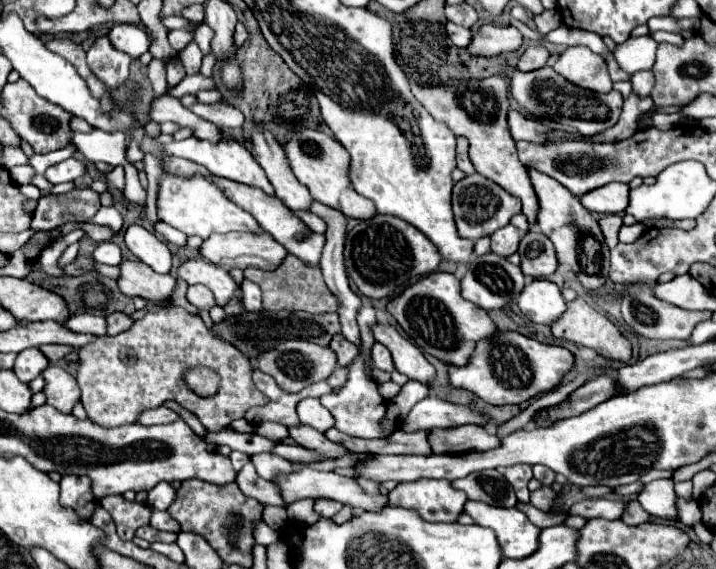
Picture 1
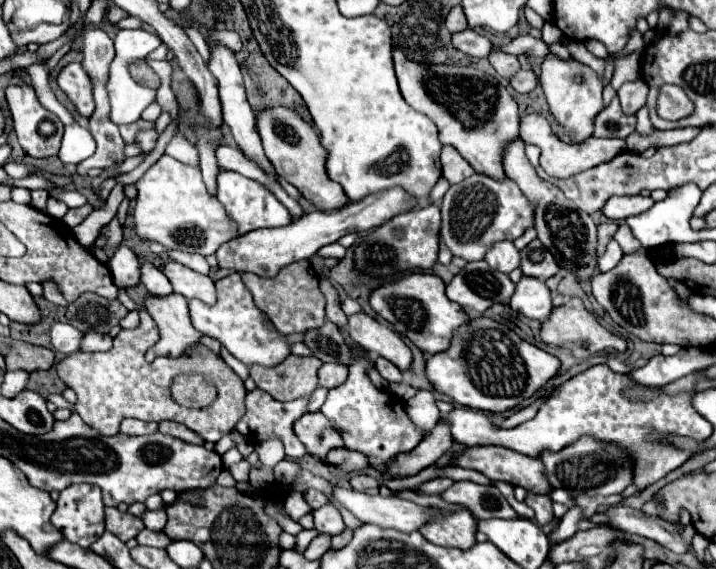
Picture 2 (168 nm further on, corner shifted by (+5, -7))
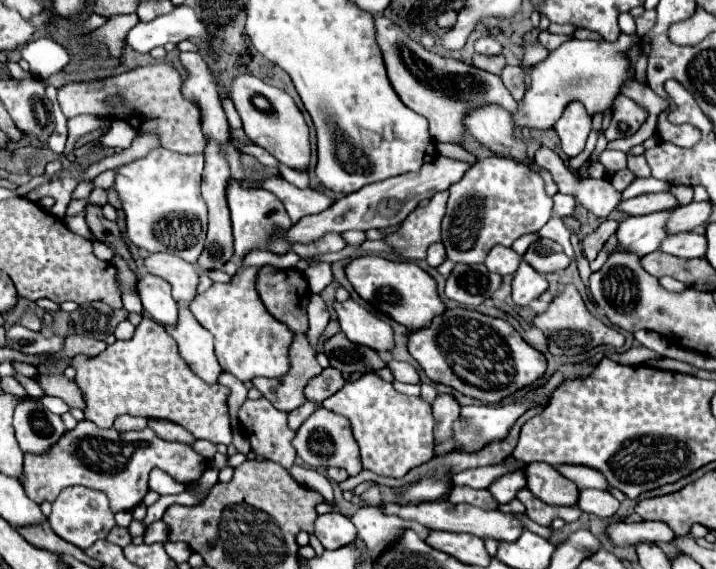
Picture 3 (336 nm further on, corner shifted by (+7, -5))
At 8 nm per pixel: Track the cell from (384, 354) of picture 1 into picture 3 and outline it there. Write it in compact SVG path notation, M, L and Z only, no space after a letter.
M390 360L388 368L394 372L394 378L398 382L406 382L406 384L420 384L420 374L416 372L414 366L410 366L408 362L398 362L398 360Z

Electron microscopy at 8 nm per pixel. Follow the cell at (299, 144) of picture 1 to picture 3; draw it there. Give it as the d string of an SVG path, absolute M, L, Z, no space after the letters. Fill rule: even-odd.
M238 74L232 80L232 90L228 96L232 96L232 102L240 114L248 140L262 146L278 162L284 162L290 168L308 170L308 164L310 164L308 126L290 94L266 84L264 80L252 76L252 74ZM258 96L262 96L266 102L254 102L254 98L258 98Z

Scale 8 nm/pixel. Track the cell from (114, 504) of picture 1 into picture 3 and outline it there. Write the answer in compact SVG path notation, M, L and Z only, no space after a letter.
M114 526L114 528L110 530L110 534L106 536L106 540L112 542L112 544L118 544L120 548L124 548L124 546L128 546L128 544L132 542L128 530L126 530L126 528L120 528L120 526Z

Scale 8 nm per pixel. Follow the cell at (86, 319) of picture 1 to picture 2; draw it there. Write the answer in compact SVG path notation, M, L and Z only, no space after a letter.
M62 322L52 324L50 334L52 334L54 350L64 352L64 354L78 352L80 350L80 344L82 344L82 338L84 338L84 334L80 330L74 330L74 326L62 324Z

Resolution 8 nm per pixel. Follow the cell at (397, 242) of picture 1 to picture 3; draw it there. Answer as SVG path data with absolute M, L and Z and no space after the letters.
M438 192L436 196L432 196L432 200L426 206L416 208L400 226L398 232L388 234L386 242L394 248L394 254L406 260L424 260L426 258L426 250L430 244L440 242L440 222L446 210L446 200L448 200L448 192Z

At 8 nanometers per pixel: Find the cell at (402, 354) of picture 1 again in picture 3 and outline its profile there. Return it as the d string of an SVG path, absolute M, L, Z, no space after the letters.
M348 298L346 302L334 302L332 308L338 314L338 322L342 332L354 344L362 344L374 348L378 352L388 352L394 346L394 334L390 324L376 318L364 306Z

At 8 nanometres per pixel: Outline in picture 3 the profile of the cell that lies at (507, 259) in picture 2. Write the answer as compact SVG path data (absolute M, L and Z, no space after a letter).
M494 246L484 260L484 266L490 272L496 272L500 276L514 274L518 264L520 264L520 256L512 248L506 248L506 246Z

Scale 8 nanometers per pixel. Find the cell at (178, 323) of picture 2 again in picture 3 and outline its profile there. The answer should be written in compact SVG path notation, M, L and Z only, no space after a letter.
M186 306L180 308L178 326L168 328L168 332L178 342L180 356L188 362L192 372L200 376L206 384L216 384L218 376L222 374L222 368L214 354L212 334L198 324L198 320Z

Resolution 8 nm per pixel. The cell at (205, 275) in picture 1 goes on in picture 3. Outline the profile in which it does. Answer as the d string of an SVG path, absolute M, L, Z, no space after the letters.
M150 254L144 260L144 266L148 274L168 280L168 284L172 286L172 298L176 302L190 304L190 300L196 298L198 272L194 264L172 254Z

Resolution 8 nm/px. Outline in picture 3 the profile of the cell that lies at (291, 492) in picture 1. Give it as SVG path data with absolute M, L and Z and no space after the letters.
M448 500L444 502L432 502L432 504L420 504L420 506L400 506L400 504L384 504L386 514L396 514L404 520L416 520L432 530L448 530L448 532L464 532L464 534L474 534L482 540L496 540L496 542L512 542L520 532L526 530L526 526L514 516L514 514L504 514L500 510L482 510L470 504L450 504Z

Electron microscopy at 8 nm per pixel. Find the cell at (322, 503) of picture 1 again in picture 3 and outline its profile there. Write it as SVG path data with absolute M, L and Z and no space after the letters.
M332 512L316 518L316 538L326 550L336 550L350 544L356 538L356 528L350 518Z

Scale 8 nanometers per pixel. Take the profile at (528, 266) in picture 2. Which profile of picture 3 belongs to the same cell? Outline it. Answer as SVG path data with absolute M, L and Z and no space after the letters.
M542 238L542 240L536 240L528 252L524 254L524 260L534 268L538 270L540 274L548 274L548 272L558 272L558 270L564 270L568 268L570 264L570 258L564 254L562 246L554 240L548 240L548 238Z

